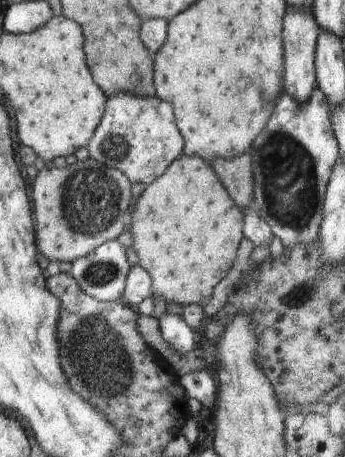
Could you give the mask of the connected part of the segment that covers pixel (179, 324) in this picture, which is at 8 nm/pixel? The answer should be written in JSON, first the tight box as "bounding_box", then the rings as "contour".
{"bounding_box":[158,313,196,355],"contour":[[[166,313],[158,319],[160,331],[163,337],[168,341],[169,347],[175,349],[179,355],[195,351],[196,342],[194,332],[189,328],[179,315]]]}

